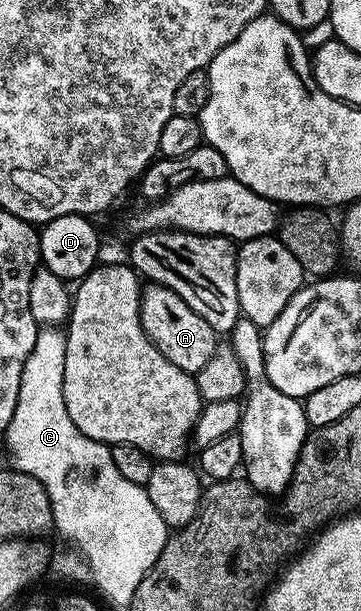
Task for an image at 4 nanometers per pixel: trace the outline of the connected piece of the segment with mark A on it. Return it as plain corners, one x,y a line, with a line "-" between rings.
148,284
143,291
139,314
145,335
155,344
157,351
169,359
169,363
192,375
209,363
209,355
213,355
217,344
216,331
197,315
197,311
193,311
193,307
189,307
189,303
185,303
185,299
181,299
181,295
164,285

